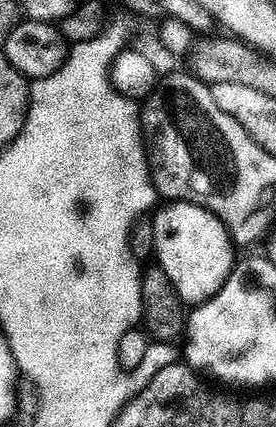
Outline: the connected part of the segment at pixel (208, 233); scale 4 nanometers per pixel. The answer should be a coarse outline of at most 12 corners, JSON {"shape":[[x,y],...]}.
{"shape":[[212,211],[153,214],[156,264],[187,306],[216,295],[236,246]]}

